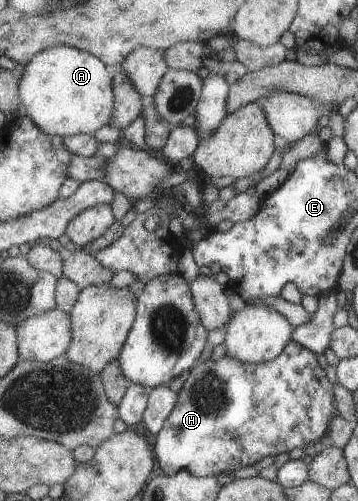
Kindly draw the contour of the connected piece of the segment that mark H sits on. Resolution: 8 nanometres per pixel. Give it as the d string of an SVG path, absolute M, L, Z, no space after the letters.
M290 340L276 355L274 359L261 363L243 363L239 360L226 357L225 354L218 360L207 359L199 361L193 365L188 377L184 380L180 390L177 392L177 401L170 414L164 419L162 428L155 434L154 445L156 464L168 475L178 471L186 471L197 477L214 476L222 471L233 471L244 466L250 466L264 456L276 456L280 452L290 452L292 448L304 448L308 442L318 441L320 436L324 436L328 422L332 418L332 388L330 382L326 380L326 374L322 368L318 368L318 362L314 354L306 347L299 345L296 341Z

